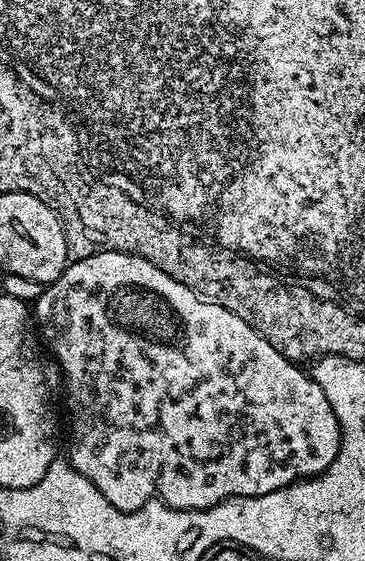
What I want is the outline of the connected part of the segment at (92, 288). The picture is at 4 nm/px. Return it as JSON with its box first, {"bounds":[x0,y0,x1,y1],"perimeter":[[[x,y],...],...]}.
{"bounds":[33,250,339,512],"perimeter":[[[106,250],[105,252],[97,252],[93,256],[85,256],[68,261],[67,266],[61,272],[61,276],[57,276],[57,280],[42,287],[38,298],[33,302],[33,318],[39,321],[39,330],[43,333],[43,338],[47,341],[49,349],[55,353],[55,358],[59,361],[59,366],[63,369],[63,382],[71,389],[71,427],[65,430],[65,454],[67,450],[66,461],[74,468],[75,471],[81,472],[81,476],[85,476],[97,488],[97,492],[101,492],[101,496],[105,496],[105,500],[109,500],[109,504],[113,504],[113,508],[117,508],[121,512],[133,512],[139,510],[147,502],[158,499],[165,503],[166,506],[172,506],[175,510],[207,510],[210,506],[215,506],[219,502],[224,502],[226,498],[248,498],[249,496],[265,496],[269,492],[277,492],[281,488],[285,488],[290,482],[297,482],[301,478],[314,478],[315,475],[327,471],[333,464],[333,460],[339,451],[339,421],[333,412],[333,408],[329,404],[329,400],[325,396],[325,392],[321,392],[321,388],[313,379],[310,373],[302,365],[296,364],[291,359],[283,355],[282,350],[273,348],[273,344],[269,344],[269,340],[265,340],[265,336],[258,334],[255,329],[245,320],[241,320],[241,316],[237,316],[233,312],[229,312],[229,308],[225,308],[216,302],[208,302],[206,298],[200,298],[199,295],[192,292],[185,284],[181,284],[177,280],[173,280],[165,272],[161,272],[161,268],[157,268],[148,258],[142,258],[136,254],[126,254],[125,252],[113,252]]]}

